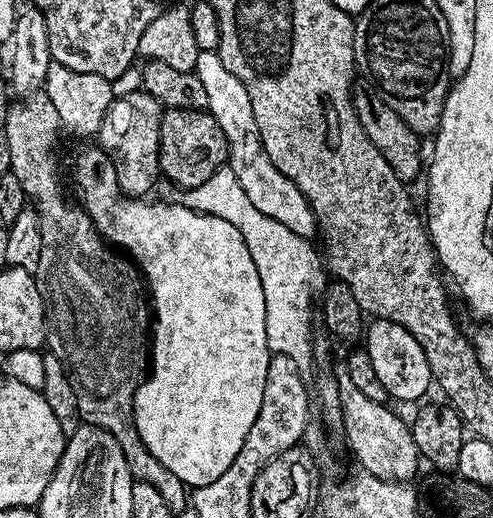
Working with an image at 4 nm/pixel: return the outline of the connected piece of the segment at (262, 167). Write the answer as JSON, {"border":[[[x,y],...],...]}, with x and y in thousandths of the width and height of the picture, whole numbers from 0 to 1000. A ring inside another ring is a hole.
{"border":[[[406,97],[400,108],[400,124],[391,137],[408,154],[420,187],[420,212],[440,232],[448,255],[460,272],[460,313],[481,340],[481,355],[497,363],[497,378],[513,392],[521,409],[538,409],[546,425],[562,425],[562,432],[578,432],[586,448],[602,448],[602,456],[625,463],[637,461],[643,452],[639,413],[631,396],[619,386],[619,378],[564,328],[546,309],[546,301],[533,290],[525,268],[525,249],[513,224],[513,201],[505,201],[505,178],[497,178],[497,162],[456,131],[448,108],[434,97]]]}

